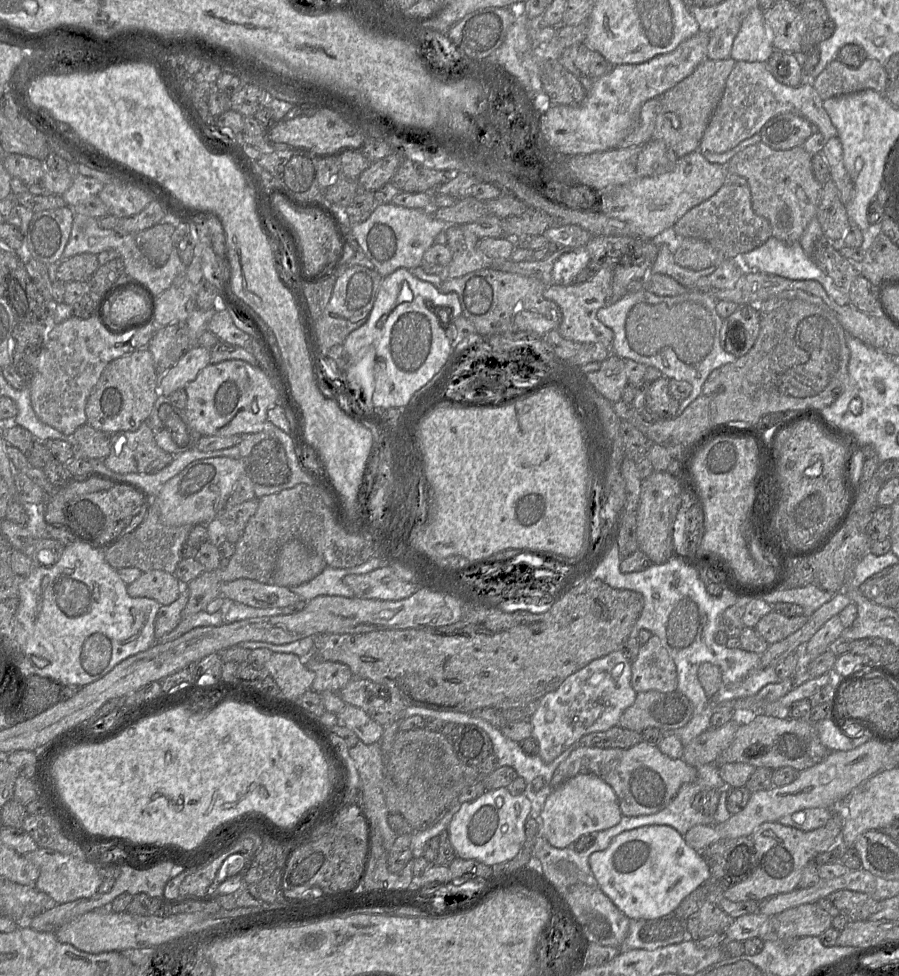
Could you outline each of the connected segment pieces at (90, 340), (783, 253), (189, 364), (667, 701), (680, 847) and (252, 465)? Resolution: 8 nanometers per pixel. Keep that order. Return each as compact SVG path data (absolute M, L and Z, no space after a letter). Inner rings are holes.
M97 315L88 319L72 316L59 324L50 325L35 375L30 382L26 384L12 364L1 368L2 375L15 389L28 386L32 407L40 421L64 435L72 435L77 428L86 424L85 407L88 397L107 365L134 351L148 349L158 328L153 322L141 329L117 335Z
M813 217L805 229L799 243L788 245L774 237L770 237L764 244L743 254L738 260L748 271L759 271L790 280L817 281L837 304L848 305L850 303L850 298L847 289L840 289L836 286L833 280L810 258L812 256L814 243L820 238L825 237L818 219Z
M192 346L165 374L159 376L157 397L169 396L178 389L184 389L210 364L211 348Z
M678 691L637 693L634 703L620 716L618 726L641 733L649 727L674 731L684 727L693 716L690 700Z
M667 825L642 826L620 833L608 848L590 855L589 865L596 885L629 919L657 919L673 915L681 901L710 878L710 869L701 853L691 848L677 830Z
M267 438L252 449L246 460L246 474L254 483L275 486L284 484L290 468L283 445L277 438Z

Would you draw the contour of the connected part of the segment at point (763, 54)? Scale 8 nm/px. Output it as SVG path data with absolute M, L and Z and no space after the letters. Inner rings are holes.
M756 7L744 19L731 49L730 57L735 61L766 63L775 50L763 14Z

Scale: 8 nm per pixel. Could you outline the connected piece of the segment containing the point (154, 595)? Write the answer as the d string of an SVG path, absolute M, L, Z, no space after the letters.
M160 570L143 572L134 582L127 585L130 597L150 598L161 606L170 605L177 600L183 584L174 574Z

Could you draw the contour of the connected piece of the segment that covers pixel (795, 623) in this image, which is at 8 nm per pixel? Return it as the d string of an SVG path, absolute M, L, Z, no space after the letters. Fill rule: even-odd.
M773 610L764 615L754 629L769 644L773 644L800 629L807 621L805 615L787 617Z

